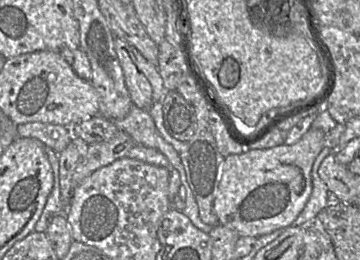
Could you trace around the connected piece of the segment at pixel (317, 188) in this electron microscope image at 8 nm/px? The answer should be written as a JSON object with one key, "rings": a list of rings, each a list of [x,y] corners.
{"rings":[[[324,148],[317,156],[313,168],[312,168],[312,181],[313,189],[311,196],[299,216],[295,219],[292,225],[294,226],[306,226],[312,222],[318,213],[323,210],[333,199],[326,184],[321,180],[318,175],[318,168],[323,159],[329,155],[331,149]]]}

